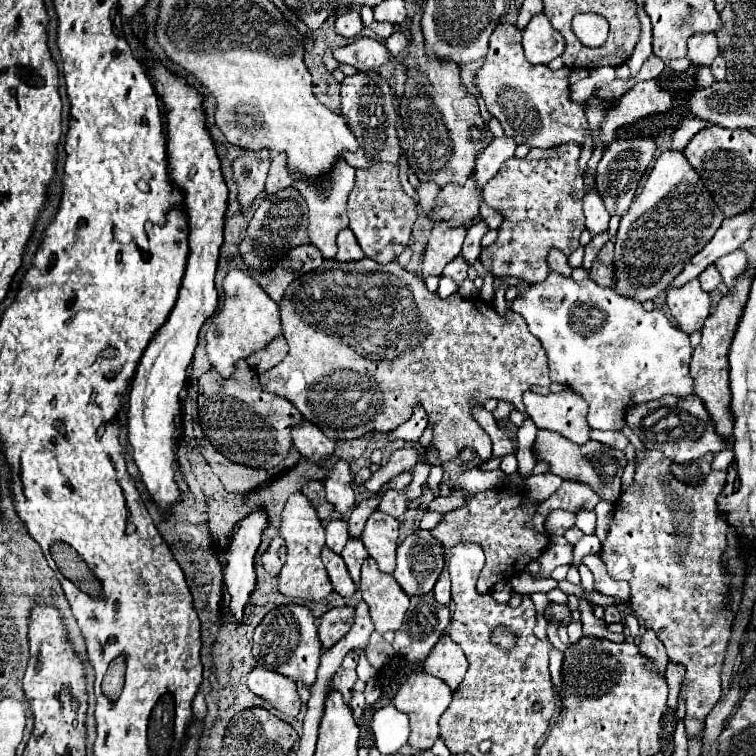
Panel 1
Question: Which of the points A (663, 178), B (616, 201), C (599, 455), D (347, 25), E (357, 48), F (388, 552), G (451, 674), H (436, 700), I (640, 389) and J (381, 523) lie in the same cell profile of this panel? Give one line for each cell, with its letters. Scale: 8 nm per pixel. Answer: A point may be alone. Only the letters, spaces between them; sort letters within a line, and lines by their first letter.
A
B
C
D
E
F J
G
H
I

